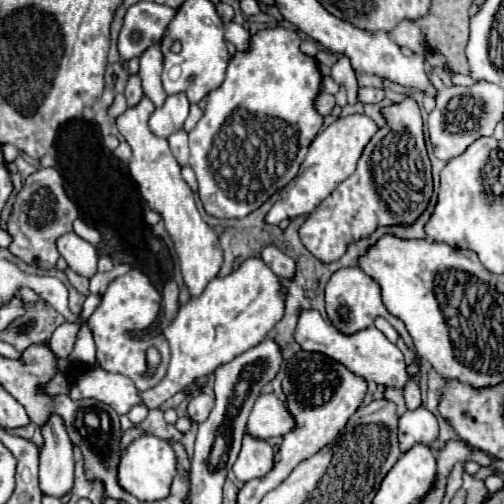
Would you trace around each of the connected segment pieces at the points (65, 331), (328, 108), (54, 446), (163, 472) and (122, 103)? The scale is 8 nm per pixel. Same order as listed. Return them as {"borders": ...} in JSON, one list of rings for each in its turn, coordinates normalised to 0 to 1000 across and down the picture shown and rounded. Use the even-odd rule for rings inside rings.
{"borders":[[[[127,639],[107,655],[95,687],[103,690],[103,698],[111,706],[135,710],[135,702],[143,698],[143,690],[147,690],[147,683],[155,675],[155,659],[159,659],[159,643],[155,639]]],[[[639,183],[639,187],[631,190],[631,198],[627,198],[627,218],[631,218],[639,230],[651,230],[651,226],[659,222],[663,206],[667,206],[667,202],[663,202],[663,190]]],[[[99,821],[79,845],[87,885],[79,889],[79,972],[99,984],[123,984],[143,972],[147,956],[147,881],[115,821]]],[[[282,861],[246,893],[238,909],[234,960],[274,992],[321,992],[337,976],[345,937],[349,937],[349,901],[341,885],[302,861]]],[[[234,187],[234,190],[226,194],[226,202],[222,202],[222,210],[214,214],[214,226],[218,226],[222,234],[234,234],[250,214],[254,214],[254,206],[250,206],[250,190],[246,190],[246,187]]]]}

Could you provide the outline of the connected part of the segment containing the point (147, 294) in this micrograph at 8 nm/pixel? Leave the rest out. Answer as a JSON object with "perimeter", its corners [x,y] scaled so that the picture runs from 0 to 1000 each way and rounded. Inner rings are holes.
{"perimeter":[[[266,532],[254,544],[226,552],[210,579],[202,583],[198,607],[187,615],[187,623],[175,631],[175,651],[187,667],[190,679],[190,714],[202,726],[202,734],[222,738],[222,742],[246,742],[266,754],[274,774],[294,774],[298,766],[310,766],[325,746],[329,746],[329,726],[337,722],[337,687],[325,671],[325,663],[302,667],[302,671],[282,671],[290,667],[302,647],[313,639],[313,623],[321,611],[321,587],[317,579],[302,567],[298,552]],[[298,687],[310,687],[321,702],[321,718],[302,750],[286,746],[290,734],[290,694]]]}

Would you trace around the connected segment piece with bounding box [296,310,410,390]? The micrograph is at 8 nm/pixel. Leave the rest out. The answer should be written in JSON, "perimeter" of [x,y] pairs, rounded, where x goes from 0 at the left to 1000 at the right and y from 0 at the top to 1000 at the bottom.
{"perimeter":[[[599,615],[591,647],[587,647],[587,679],[603,694],[647,702],[651,710],[679,718],[679,726],[687,726],[690,734],[702,734],[702,742],[710,742],[726,754],[742,754],[746,762],[758,762],[766,770],[798,774],[806,766],[806,758],[813,758],[813,742],[806,734],[802,702],[794,698],[794,690],[786,683],[778,683],[742,647],[734,647],[734,651],[726,651],[702,667],[683,667],[651,635],[643,635],[631,615]]]}

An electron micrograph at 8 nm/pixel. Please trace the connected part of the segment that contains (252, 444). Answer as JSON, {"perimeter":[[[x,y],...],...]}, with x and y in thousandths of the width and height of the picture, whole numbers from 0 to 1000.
{"perimeter":[[[484,861],[480,893],[464,921],[464,940],[476,956],[520,948],[540,933],[540,913],[544,913],[544,893],[528,873]]]}

